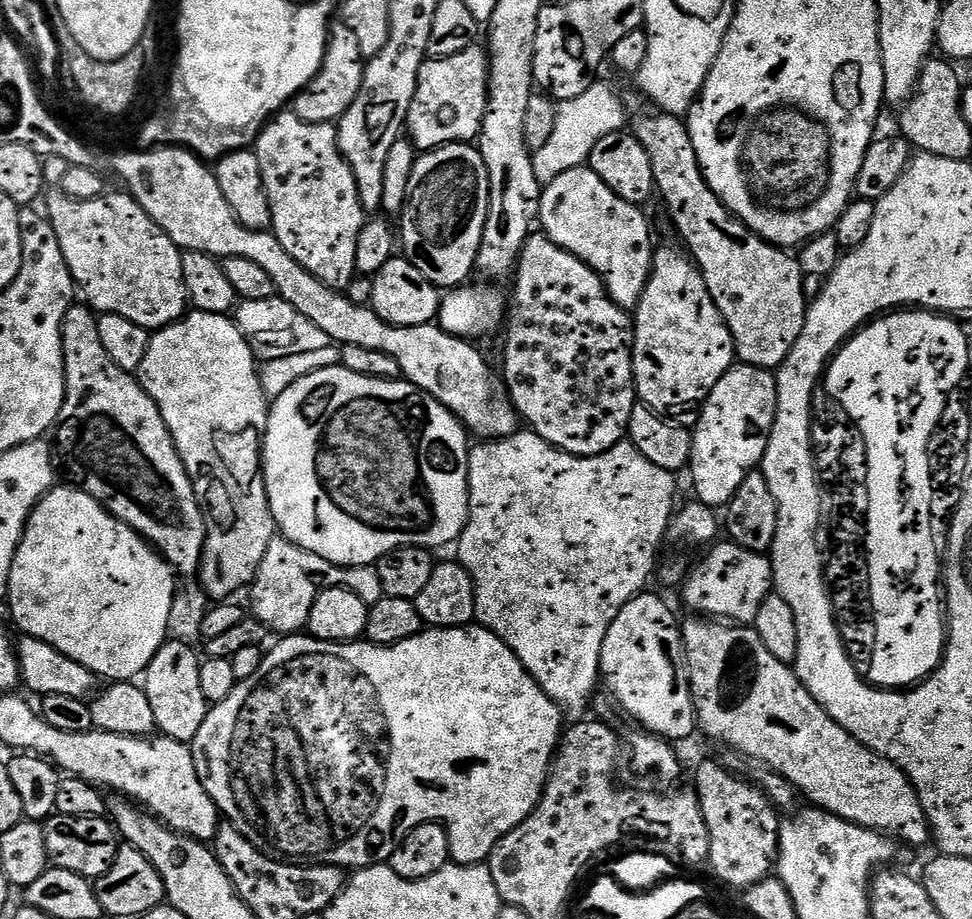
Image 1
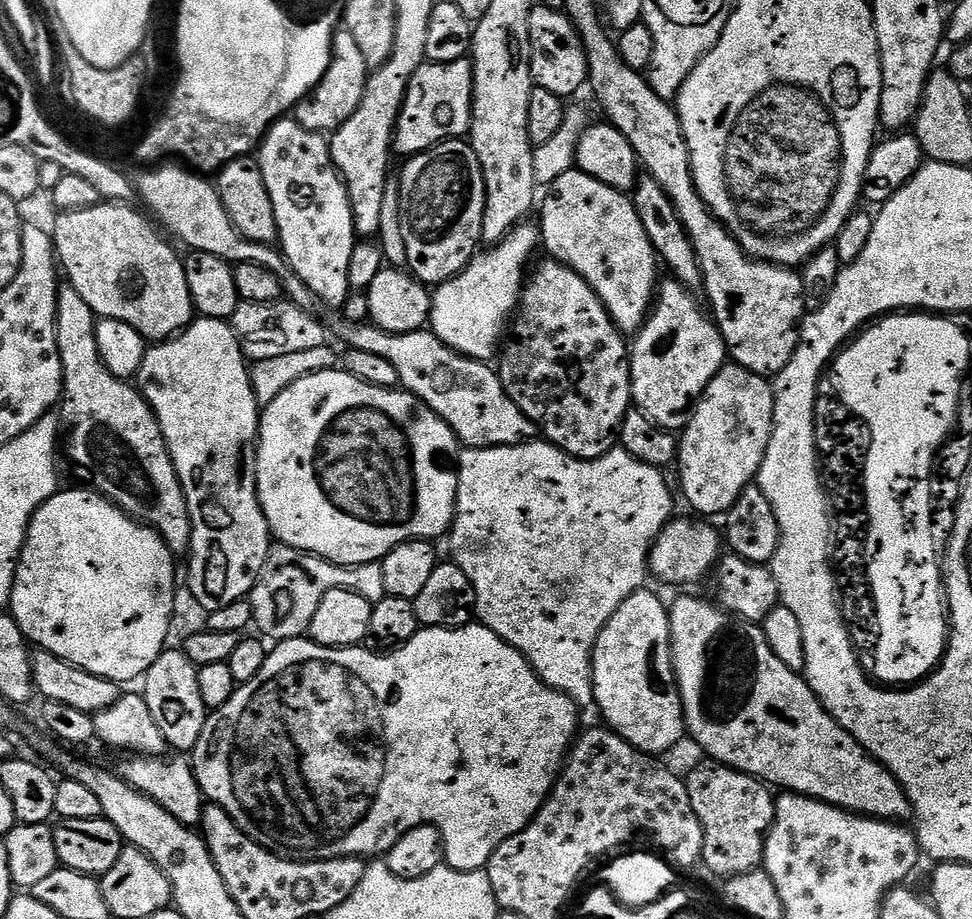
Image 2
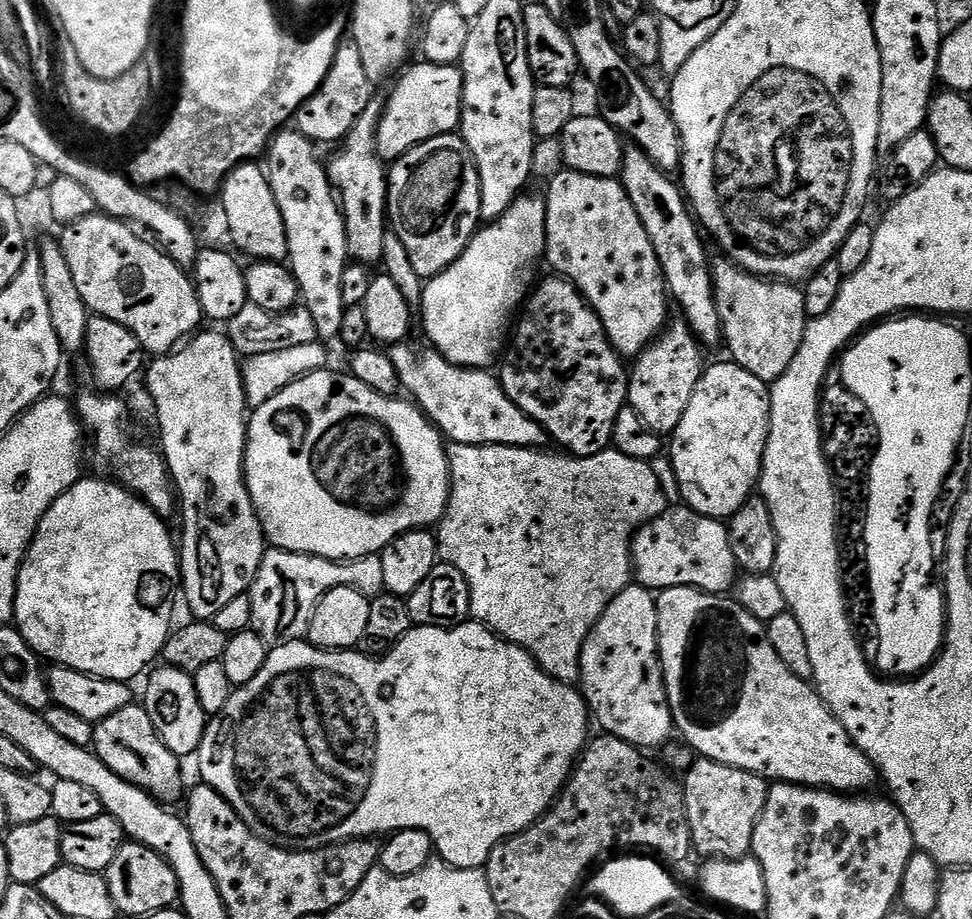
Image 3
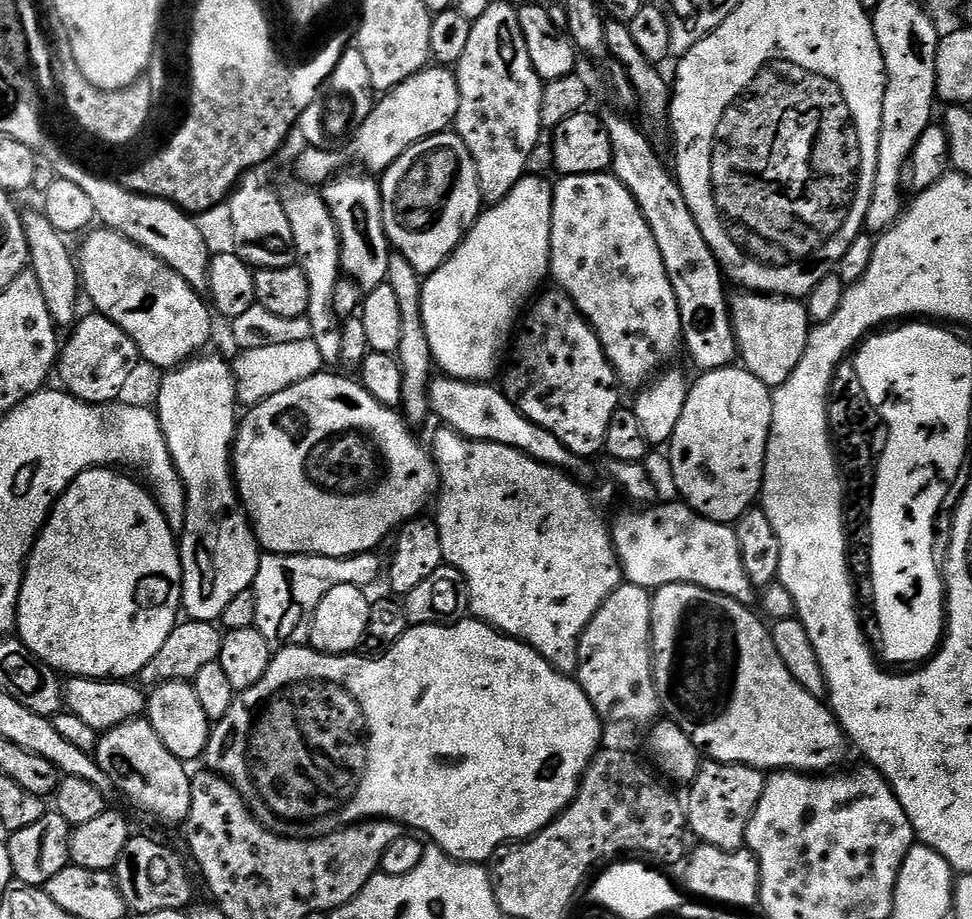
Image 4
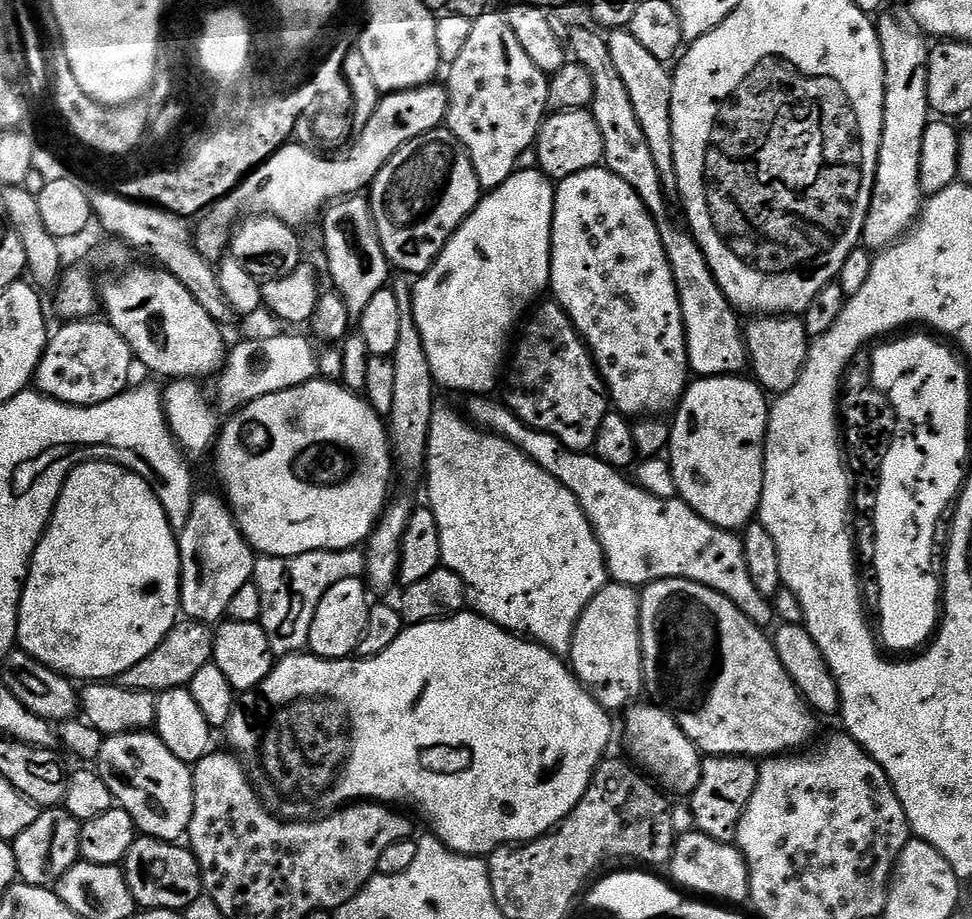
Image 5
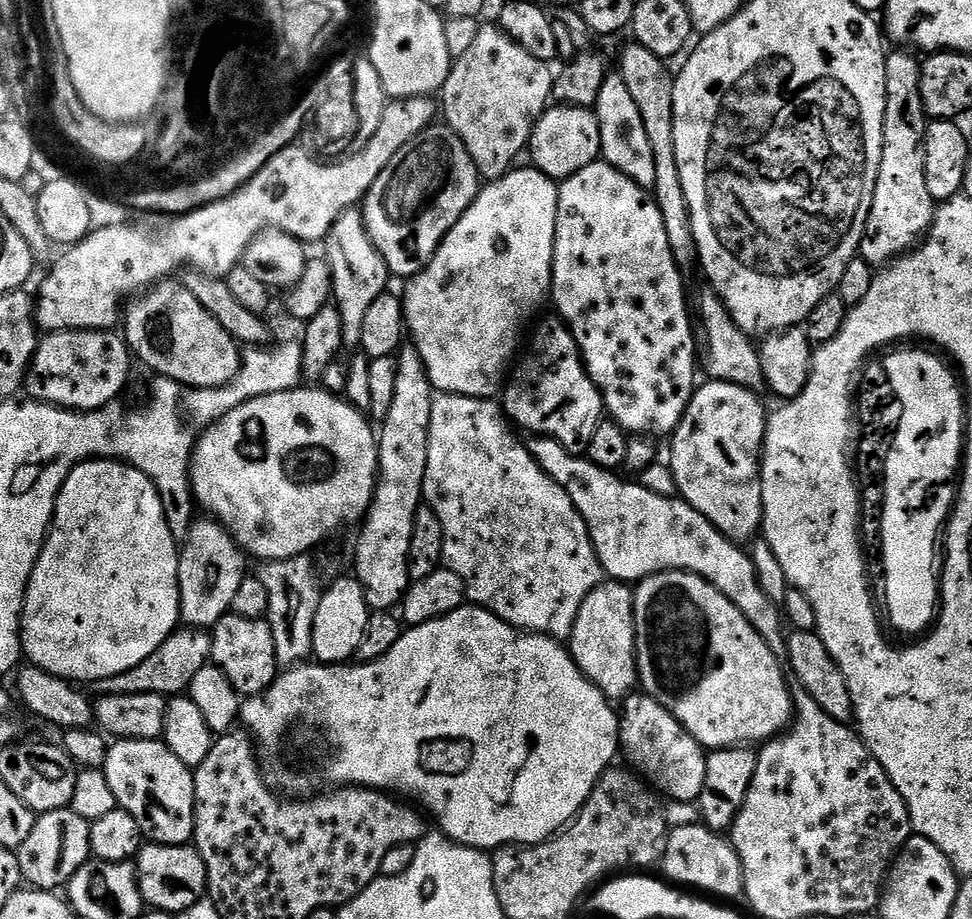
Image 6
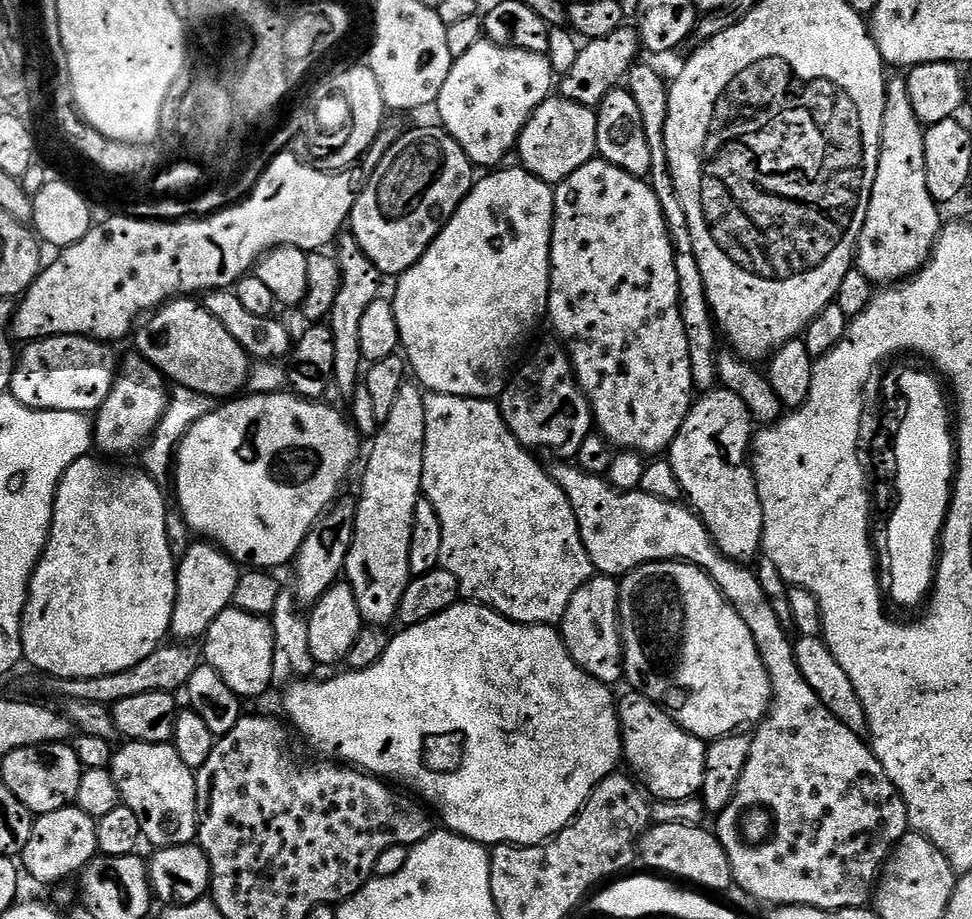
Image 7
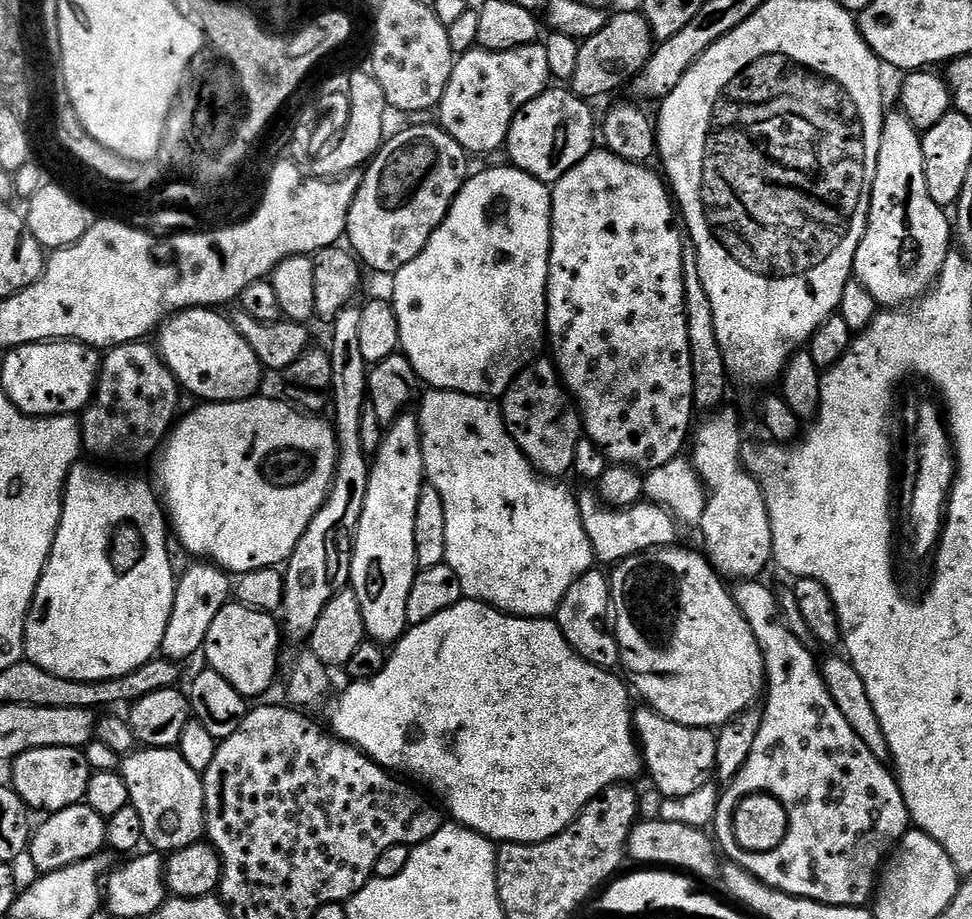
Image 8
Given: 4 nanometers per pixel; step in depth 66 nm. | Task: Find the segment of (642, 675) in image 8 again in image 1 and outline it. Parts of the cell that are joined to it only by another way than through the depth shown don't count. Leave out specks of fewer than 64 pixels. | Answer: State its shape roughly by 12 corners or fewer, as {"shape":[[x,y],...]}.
{"shape":[[682,624],[701,733],[805,801],[929,843],[907,774],[755,627]]}

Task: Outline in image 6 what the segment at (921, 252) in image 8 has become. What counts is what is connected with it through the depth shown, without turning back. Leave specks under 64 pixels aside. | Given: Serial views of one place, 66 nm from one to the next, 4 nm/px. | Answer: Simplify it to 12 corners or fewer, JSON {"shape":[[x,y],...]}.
{"shape":[[884,57],[882,158],[858,253],[887,265],[931,228],[921,61]]}

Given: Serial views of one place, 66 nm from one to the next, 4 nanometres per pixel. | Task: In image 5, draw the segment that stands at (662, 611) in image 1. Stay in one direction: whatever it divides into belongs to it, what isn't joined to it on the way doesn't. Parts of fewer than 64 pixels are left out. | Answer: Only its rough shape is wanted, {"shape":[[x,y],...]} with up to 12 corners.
{"shape":[[609,582],[570,667],[610,714],[645,695],[640,592]]}

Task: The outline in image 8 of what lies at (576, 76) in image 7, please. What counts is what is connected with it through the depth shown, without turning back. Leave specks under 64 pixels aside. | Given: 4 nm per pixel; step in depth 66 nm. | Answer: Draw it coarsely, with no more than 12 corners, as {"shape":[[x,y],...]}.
{"shape":[[643,13],[611,15],[581,43],[570,91],[585,102],[639,74],[653,51]]}

